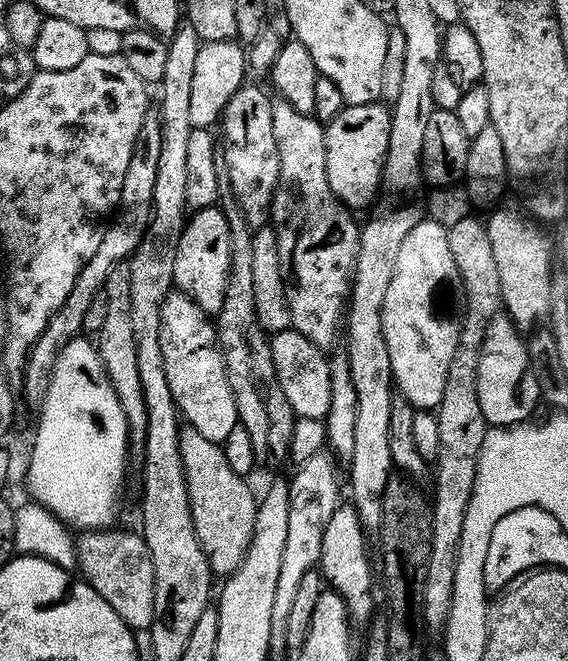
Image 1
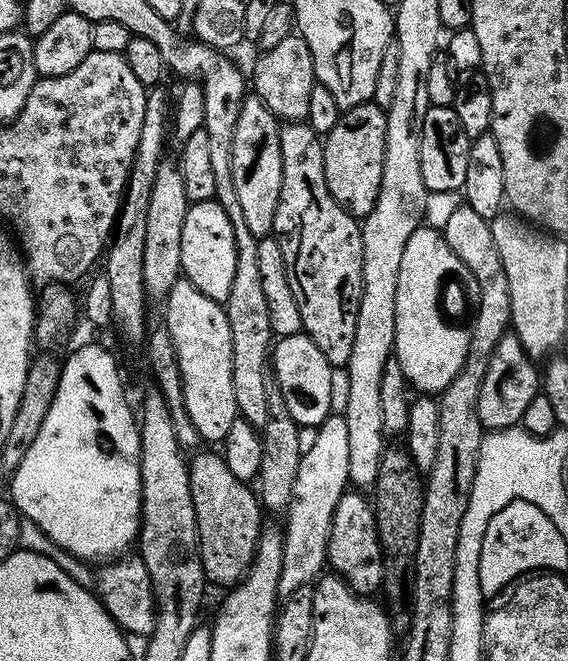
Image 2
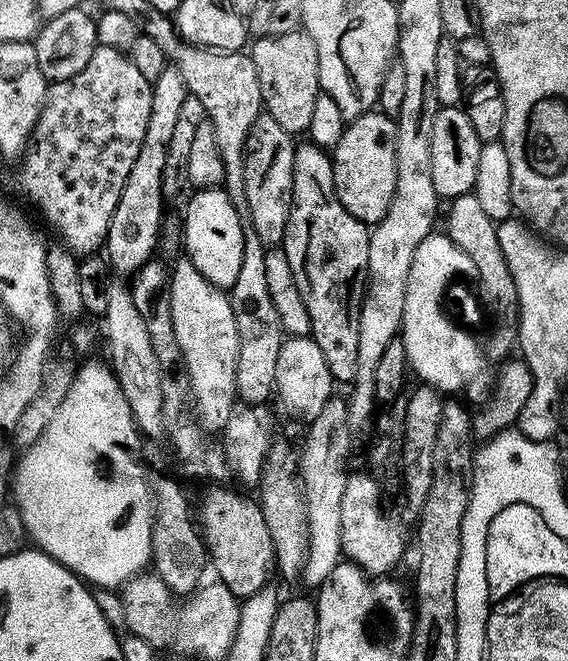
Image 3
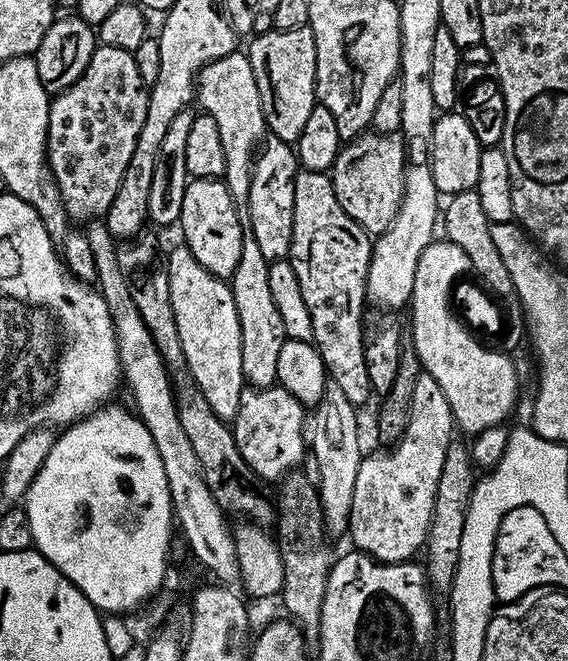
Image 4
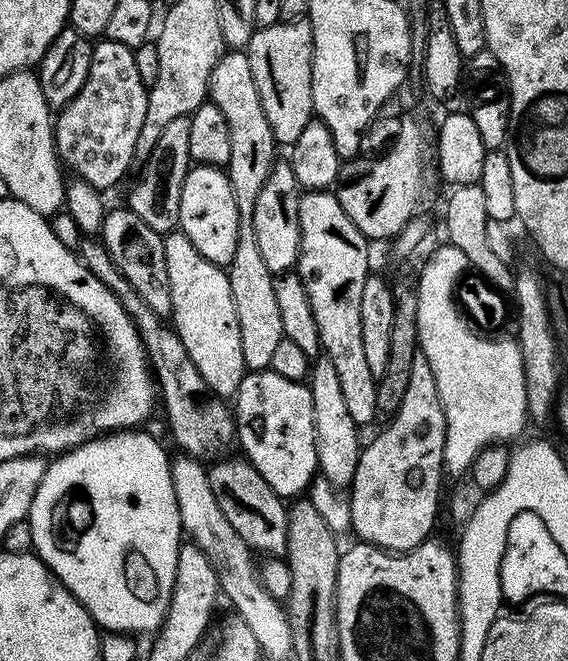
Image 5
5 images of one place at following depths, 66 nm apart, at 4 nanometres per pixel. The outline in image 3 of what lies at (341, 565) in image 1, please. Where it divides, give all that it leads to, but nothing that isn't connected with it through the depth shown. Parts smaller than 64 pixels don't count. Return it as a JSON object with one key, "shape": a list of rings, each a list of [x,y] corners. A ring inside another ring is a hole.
{"shape":[[[367,471],[349,473],[346,490],[342,497],[341,550],[351,563],[360,567],[367,576],[384,578],[404,556],[404,547],[409,547],[410,538],[404,534],[404,524],[391,520],[384,513],[380,501],[381,483]]]}

